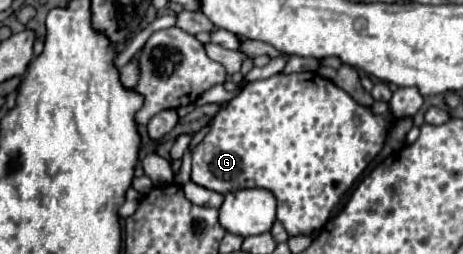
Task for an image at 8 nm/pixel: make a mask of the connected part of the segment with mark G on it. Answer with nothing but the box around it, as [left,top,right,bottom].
[191,72,385,236]

